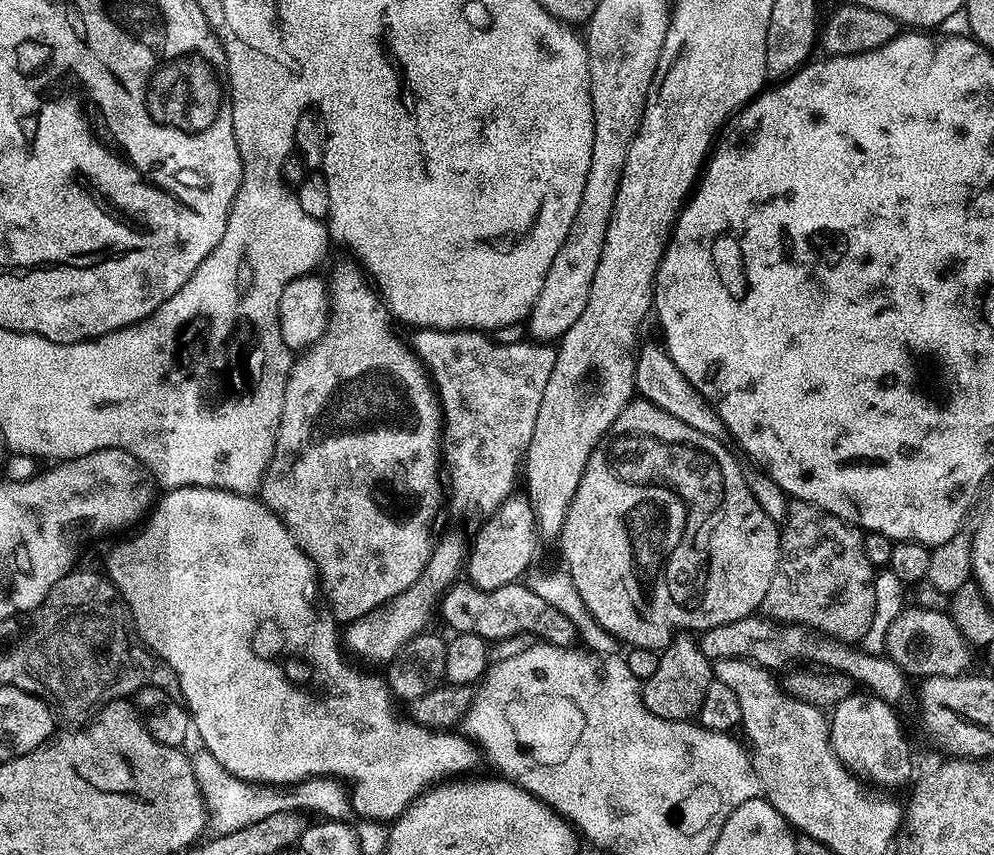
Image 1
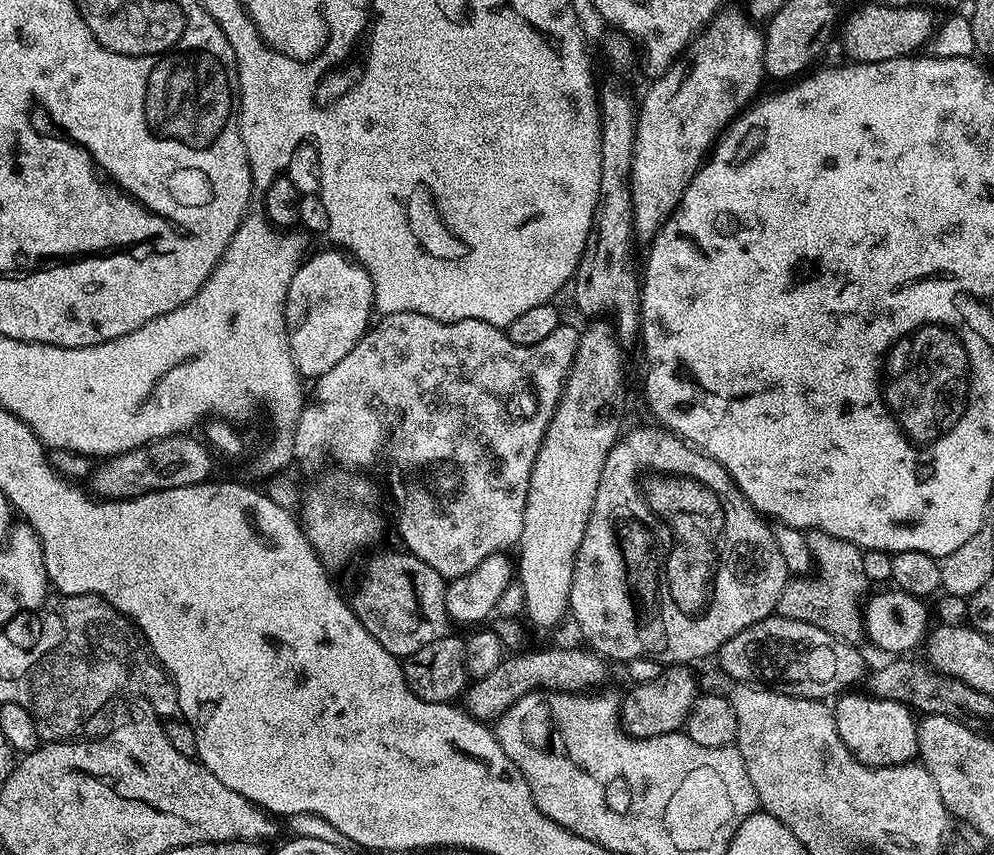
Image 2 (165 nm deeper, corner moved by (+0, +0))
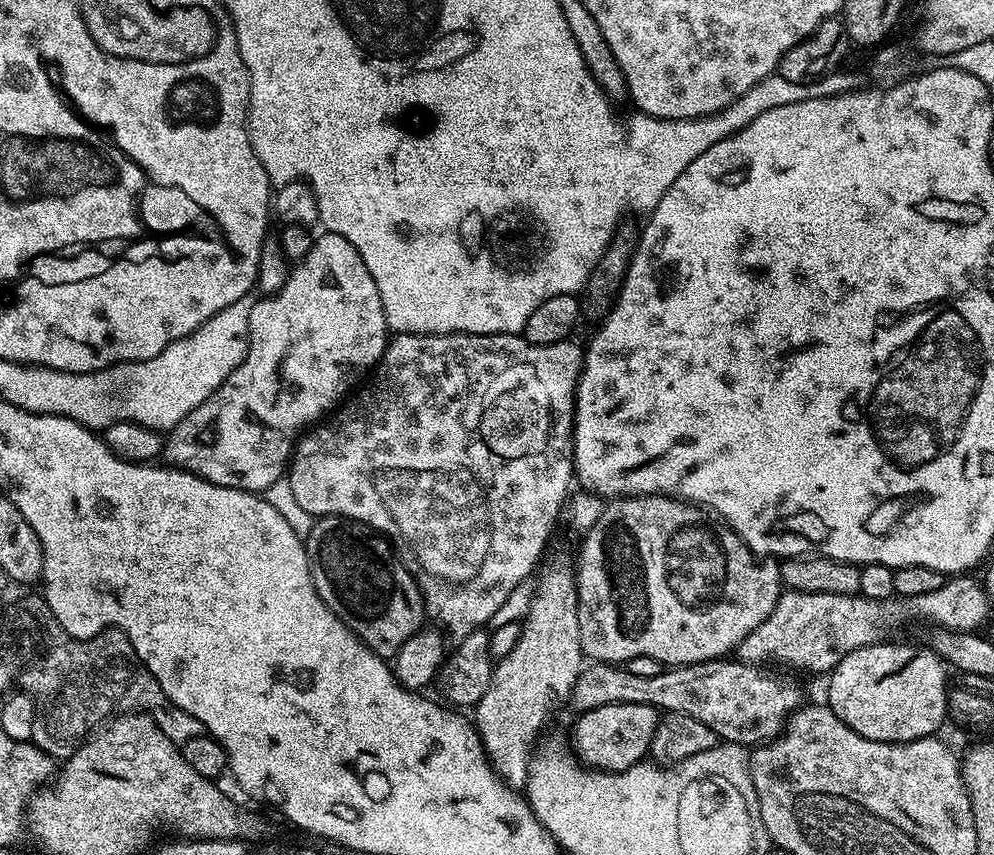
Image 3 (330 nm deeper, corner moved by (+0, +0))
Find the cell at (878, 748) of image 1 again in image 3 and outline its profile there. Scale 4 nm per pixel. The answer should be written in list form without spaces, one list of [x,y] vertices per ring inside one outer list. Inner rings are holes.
[[[889,642],[886,644],[871,644],[870,646],[862,646],[862,650],[854,650],[850,654],[846,654],[846,658],[842,658],[842,662],[838,662],[838,666],[833,668],[828,680],[828,697],[826,703],[834,714],[838,714],[838,718],[842,718],[842,722],[846,722],[846,726],[850,726],[850,730],[854,730],[858,734],[862,734],[862,738],[870,738],[874,742],[890,742],[891,744],[905,744],[906,742],[914,742],[921,740],[927,736],[936,736],[939,728],[943,726],[944,719],[949,719],[948,710],[948,690],[950,687],[950,679],[948,680],[948,672],[950,668],[945,663],[944,657],[940,656],[931,646],[925,648],[911,648],[908,644],[900,644],[901,642]]]

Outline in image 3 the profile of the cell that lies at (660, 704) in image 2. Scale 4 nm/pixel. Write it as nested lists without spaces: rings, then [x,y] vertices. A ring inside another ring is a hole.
[[[607,704],[579,713],[572,728],[571,751],[589,768],[602,772],[625,772],[649,755],[660,717],[661,713],[654,706],[645,704]]]

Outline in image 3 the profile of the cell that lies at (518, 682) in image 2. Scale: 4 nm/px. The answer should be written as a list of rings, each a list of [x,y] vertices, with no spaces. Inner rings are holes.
[[[721,658],[707,660],[701,664],[668,666],[655,678],[638,678],[638,674],[630,674],[627,667],[592,662],[581,671],[574,682],[570,704],[576,707],[577,713],[589,712],[607,704],[645,704],[654,706],[664,714],[690,714],[690,718],[698,718],[698,722],[703,722],[704,725],[710,726],[710,730],[714,730],[717,738],[729,744],[759,746],[768,743],[769,740],[775,740],[783,732],[788,717],[801,707],[802,701],[799,690],[790,681],[767,676],[757,665],[745,664],[739,658]]]

